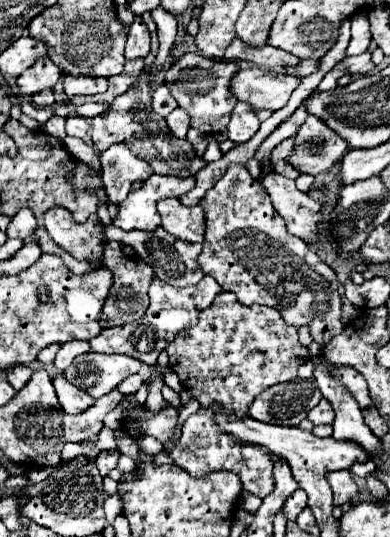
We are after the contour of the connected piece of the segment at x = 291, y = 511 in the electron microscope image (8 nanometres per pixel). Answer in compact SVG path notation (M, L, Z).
M297 489L283 505L283 513L287 519L295 519L303 509L307 507L307 493L303 489Z

